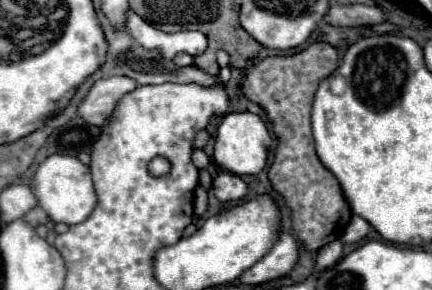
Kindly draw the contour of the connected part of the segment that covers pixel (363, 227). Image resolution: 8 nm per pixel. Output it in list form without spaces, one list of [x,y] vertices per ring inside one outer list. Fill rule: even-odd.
[[[353,217],[351,219],[351,223],[349,223],[349,227],[345,229],[345,233],[343,233],[343,237],[341,237],[341,243],[345,243],[345,245],[355,245],[355,243],[359,243],[359,241],[363,241],[365,237],[367,237],[367,233],[369,233],[369,223],[363,219],[363,217]]]

